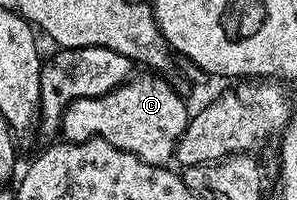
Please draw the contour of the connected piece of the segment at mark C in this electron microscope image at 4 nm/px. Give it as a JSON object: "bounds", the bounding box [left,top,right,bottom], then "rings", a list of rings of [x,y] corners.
{"bounds":[60,73,190,167],"rings":[[[156,73],[144,74],[148,75],[138,76],[139,74],[137,74],[135,77],[129,78],[128,82],[123,83],[122,86],[114,88],[105,95],[89,99],[75,99],[64,111],[60,122],[63,138],[69,143],[81,143],[87,139],[105,139],[110,141],[110,145],[114,145],[126,153],[134,153],[134,157],[138,157],[150,165],[162,167],[171,164],[178,141],[188,124],[190,110],[188,111],[187,105],[184,104],[185,96],[177,91],[167,78]]]}

